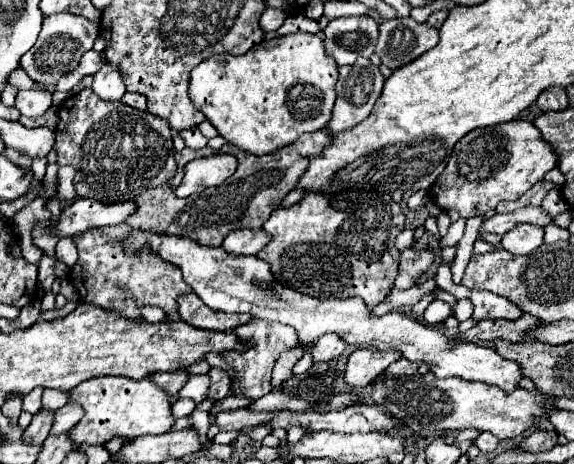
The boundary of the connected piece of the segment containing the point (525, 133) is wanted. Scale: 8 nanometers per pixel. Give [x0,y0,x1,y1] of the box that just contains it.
[431,120,557,218]

